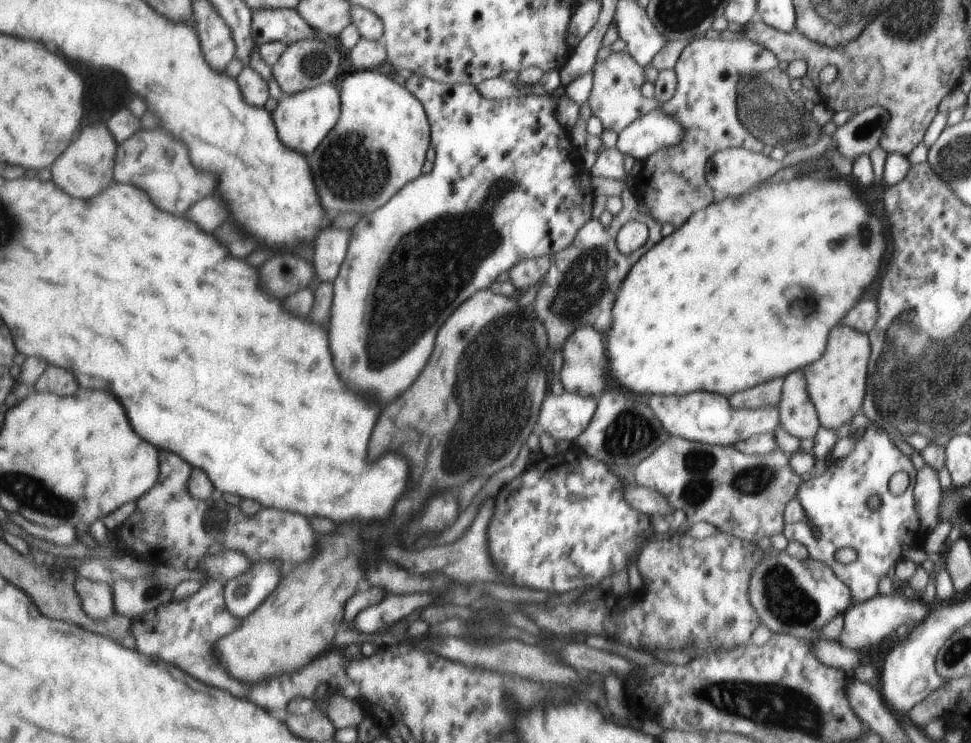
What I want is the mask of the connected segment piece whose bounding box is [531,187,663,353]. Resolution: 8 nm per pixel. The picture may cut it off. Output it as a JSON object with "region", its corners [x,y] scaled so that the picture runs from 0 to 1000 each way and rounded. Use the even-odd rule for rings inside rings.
{"region":[[[643,253],[639,266],[642,272],[640,284],[631,289],[630,299],[622,304],[616,295],[608,295],[589,323],[589,328],[581,338],[568,345],[568,358],[564,369],[556,380],[549,415],[552,428],[556,431],[558,441],[562,441],[562,452],[566,456],[566,474],[576,471],[579,474],[587,452],[595,441],[610,439],[621,452],[631,440],[631,415],[635,406],[636,392],[641,380],[651,363],[656,350],[674,334],[675,328],[682,326],[682,301],[678,296],[671,296],[667,288],[661,288],[657,283],[656,265]],[[649,297],[659,297],[667,301],[671,310],[674,328],[664,328],[651,342],[641,342],[634,331],[634,316],[639,307]]]}

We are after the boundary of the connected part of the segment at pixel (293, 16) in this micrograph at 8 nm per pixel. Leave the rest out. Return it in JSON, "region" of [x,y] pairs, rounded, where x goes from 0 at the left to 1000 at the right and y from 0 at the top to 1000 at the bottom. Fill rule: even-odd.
{"region":[[[299,11],[262,13],[260,38],[267,63],[284,55],[301,61],[330,47],[308,12]]]}

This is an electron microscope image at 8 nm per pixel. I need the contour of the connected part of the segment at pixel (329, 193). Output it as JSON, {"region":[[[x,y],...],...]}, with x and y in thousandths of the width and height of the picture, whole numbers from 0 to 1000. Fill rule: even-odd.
{"region":[[[387,93],[368,96],[353,108],[352,140],[352,162],[319,215],[323,215],[323,237],[327,237],[327,253],[332,253],[332,275],[336,275],[336,283],[354,288],[365,283],[375,289],[379,283],[389,283],[389,277],[400,273],[410,257],[433,237],[443,199],[443,168],[434,136],[421,120],[412,116],[412,110],[408,113]]]}

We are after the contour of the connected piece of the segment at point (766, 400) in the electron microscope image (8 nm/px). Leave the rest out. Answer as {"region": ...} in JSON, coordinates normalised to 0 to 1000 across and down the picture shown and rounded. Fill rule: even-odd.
{"region":[[[807,510],[780,517],[768,526],[751,533],[756,549],[760,552],[781,550],[787,546],[801,546],[804,537]]]}

